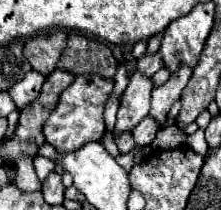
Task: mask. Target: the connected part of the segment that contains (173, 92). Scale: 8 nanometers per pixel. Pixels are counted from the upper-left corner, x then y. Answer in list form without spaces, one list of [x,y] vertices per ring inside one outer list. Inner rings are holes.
[[[180,67],[180,71],[176,71],[176,75],[172,75],[164,85],[154,87],[152,89],[152,109],[150,109],[150,117],[158,123],[164,123],[168,117],[170,107],[180,99],[182,89],[186,87],[188,79],[190,79],[188,67]]]

